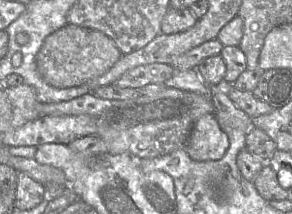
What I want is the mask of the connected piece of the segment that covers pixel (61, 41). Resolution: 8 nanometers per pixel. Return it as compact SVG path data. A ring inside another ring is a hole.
M67 24L45 39L37 54L36 64L39 74L49 85L69 88L105 74L121 56L114 42L102 32Z

